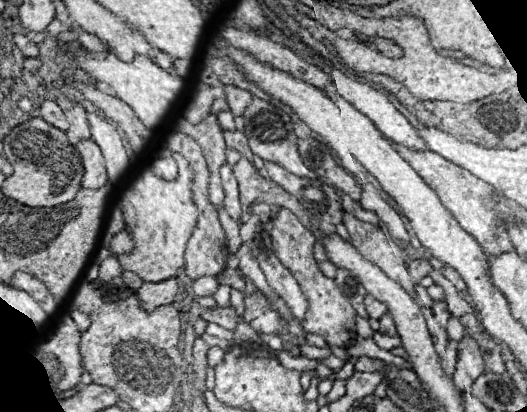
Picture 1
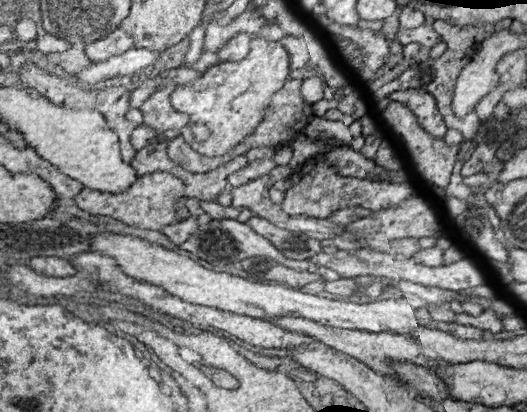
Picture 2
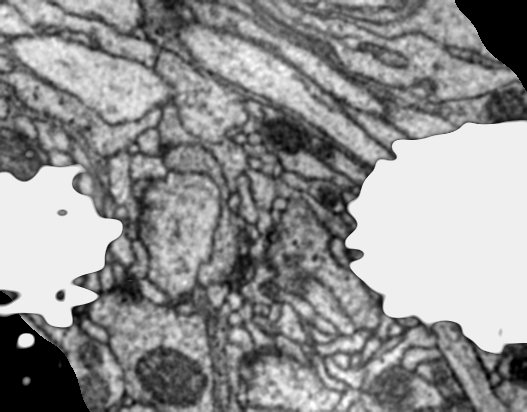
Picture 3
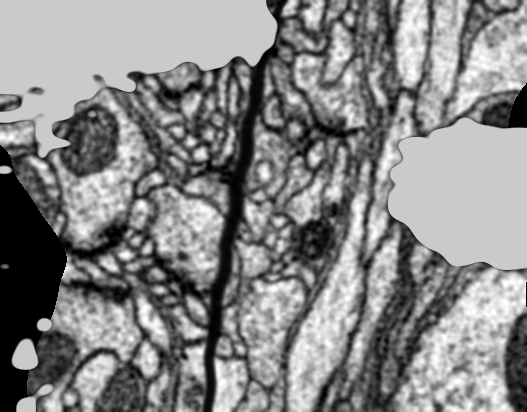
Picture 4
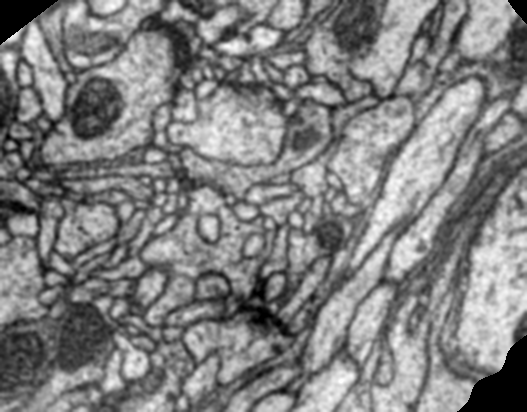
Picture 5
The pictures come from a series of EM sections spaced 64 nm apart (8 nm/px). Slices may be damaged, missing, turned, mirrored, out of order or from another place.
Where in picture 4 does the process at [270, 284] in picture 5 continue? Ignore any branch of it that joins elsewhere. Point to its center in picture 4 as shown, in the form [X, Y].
[316, 155]

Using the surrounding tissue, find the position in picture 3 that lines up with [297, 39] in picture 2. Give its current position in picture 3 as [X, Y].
[169, 306]

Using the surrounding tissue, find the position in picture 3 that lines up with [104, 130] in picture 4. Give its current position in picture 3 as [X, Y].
[187, 375]

